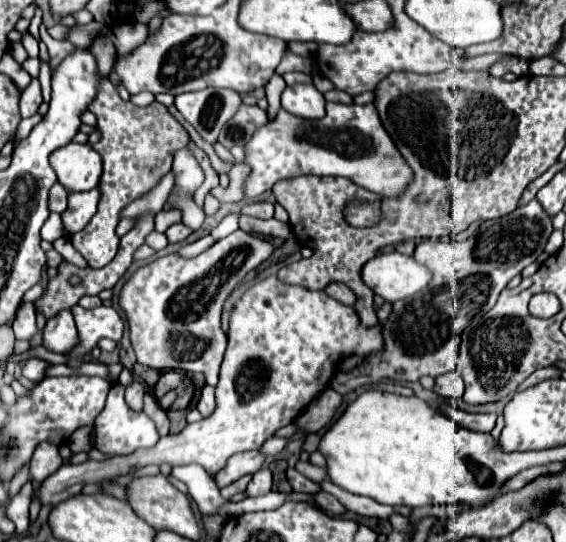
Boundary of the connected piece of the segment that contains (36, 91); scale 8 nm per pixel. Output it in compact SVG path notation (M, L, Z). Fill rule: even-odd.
M32 79L32 83L22 91L22 99L20 99L20 113L22 113L22 117L36 115L40 103L42 103L40 81L38 79Z

